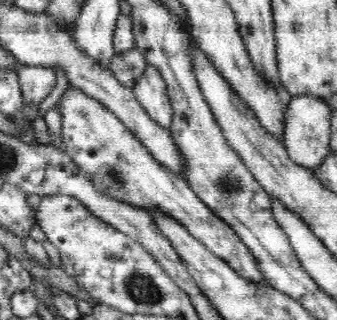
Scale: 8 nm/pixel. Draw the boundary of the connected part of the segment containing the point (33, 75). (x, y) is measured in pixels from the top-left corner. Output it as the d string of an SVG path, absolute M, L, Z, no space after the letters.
M23 65L18 70L17 76L22 88L22 98L28 105L38 106L42 103L52 93L57 83L54 69Z

